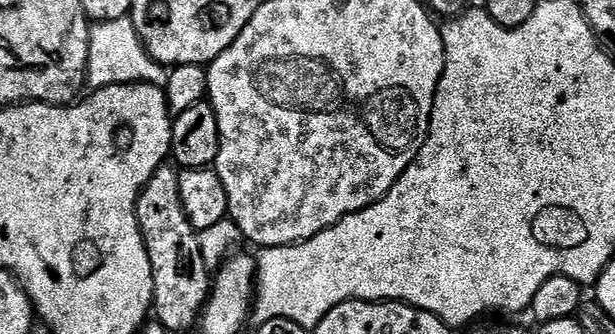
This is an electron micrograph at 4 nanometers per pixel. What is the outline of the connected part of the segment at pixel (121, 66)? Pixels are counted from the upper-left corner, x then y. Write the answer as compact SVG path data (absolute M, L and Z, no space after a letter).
M130 16L121 20L96 22L92 25L87 61L86 85L88 87L104 90L106 86L124 86L134 82L166 87L168 73L168 67L153 60L153 56L149 56Z

